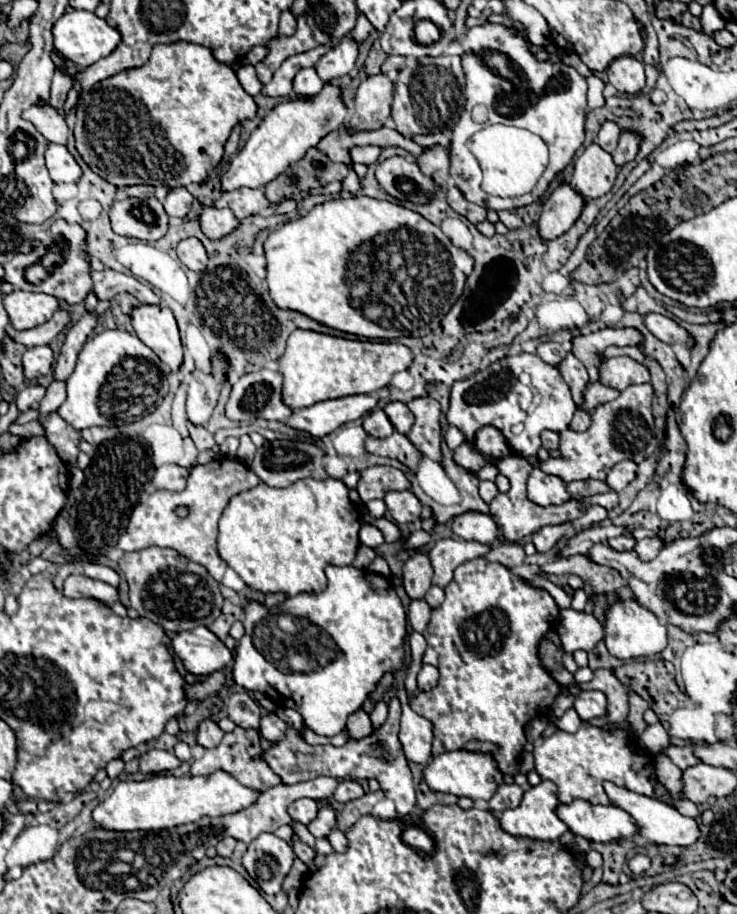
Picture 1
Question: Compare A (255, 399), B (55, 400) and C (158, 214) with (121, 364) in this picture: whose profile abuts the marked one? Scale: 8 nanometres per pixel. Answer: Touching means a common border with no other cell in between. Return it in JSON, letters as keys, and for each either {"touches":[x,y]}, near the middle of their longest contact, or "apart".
{"A":"apart","B":{"touches":[64,398]},"C":"apart"}

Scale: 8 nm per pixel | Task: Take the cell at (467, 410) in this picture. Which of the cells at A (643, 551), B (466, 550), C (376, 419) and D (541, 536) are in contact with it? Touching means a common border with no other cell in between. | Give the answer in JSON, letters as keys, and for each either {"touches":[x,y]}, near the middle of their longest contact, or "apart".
{"A":"apart","B":"apart","C":"apart","D":"apart"}

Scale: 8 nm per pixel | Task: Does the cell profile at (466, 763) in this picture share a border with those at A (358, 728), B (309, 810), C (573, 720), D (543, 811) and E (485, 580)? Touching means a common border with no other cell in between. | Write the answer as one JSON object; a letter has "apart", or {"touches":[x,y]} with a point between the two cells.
{"A":"apart","B":"apart","C":"apart","D":"apart","E":{"touches":[496,765]}}

